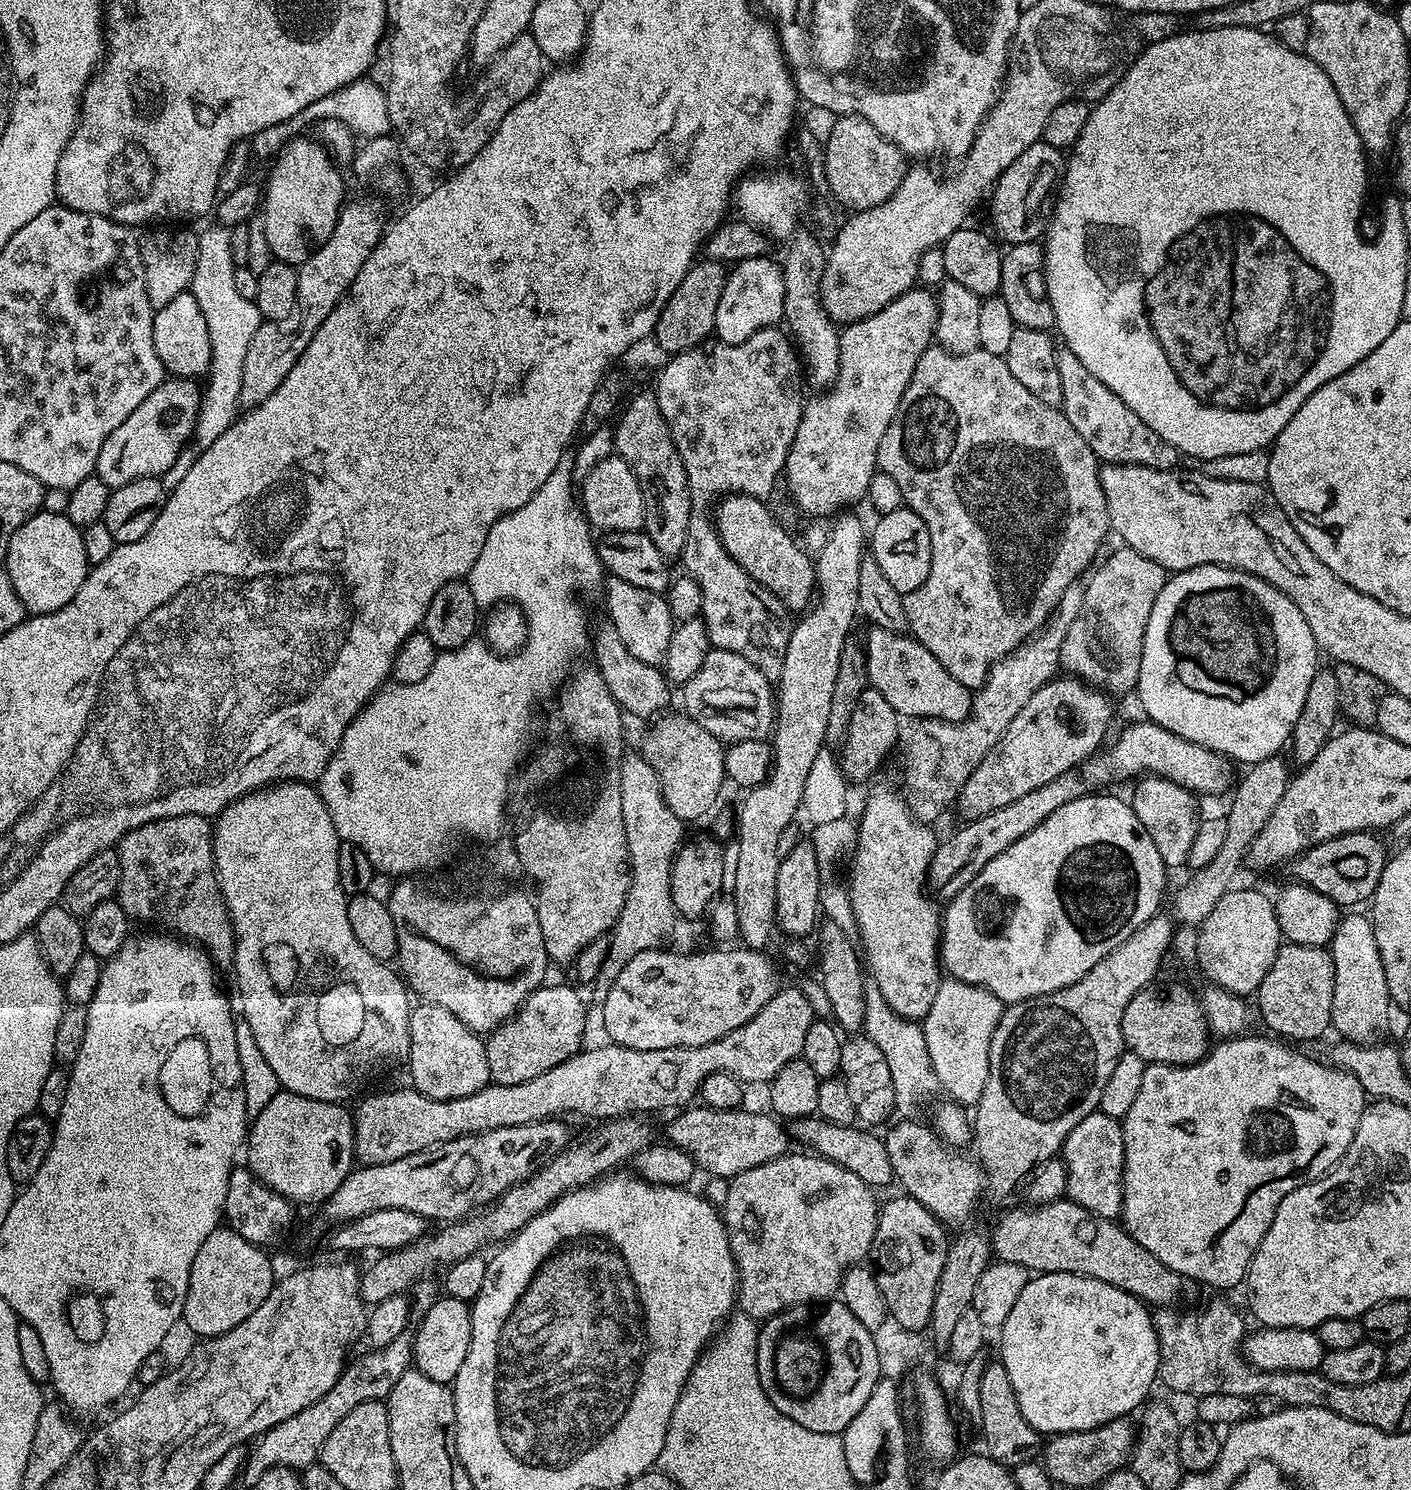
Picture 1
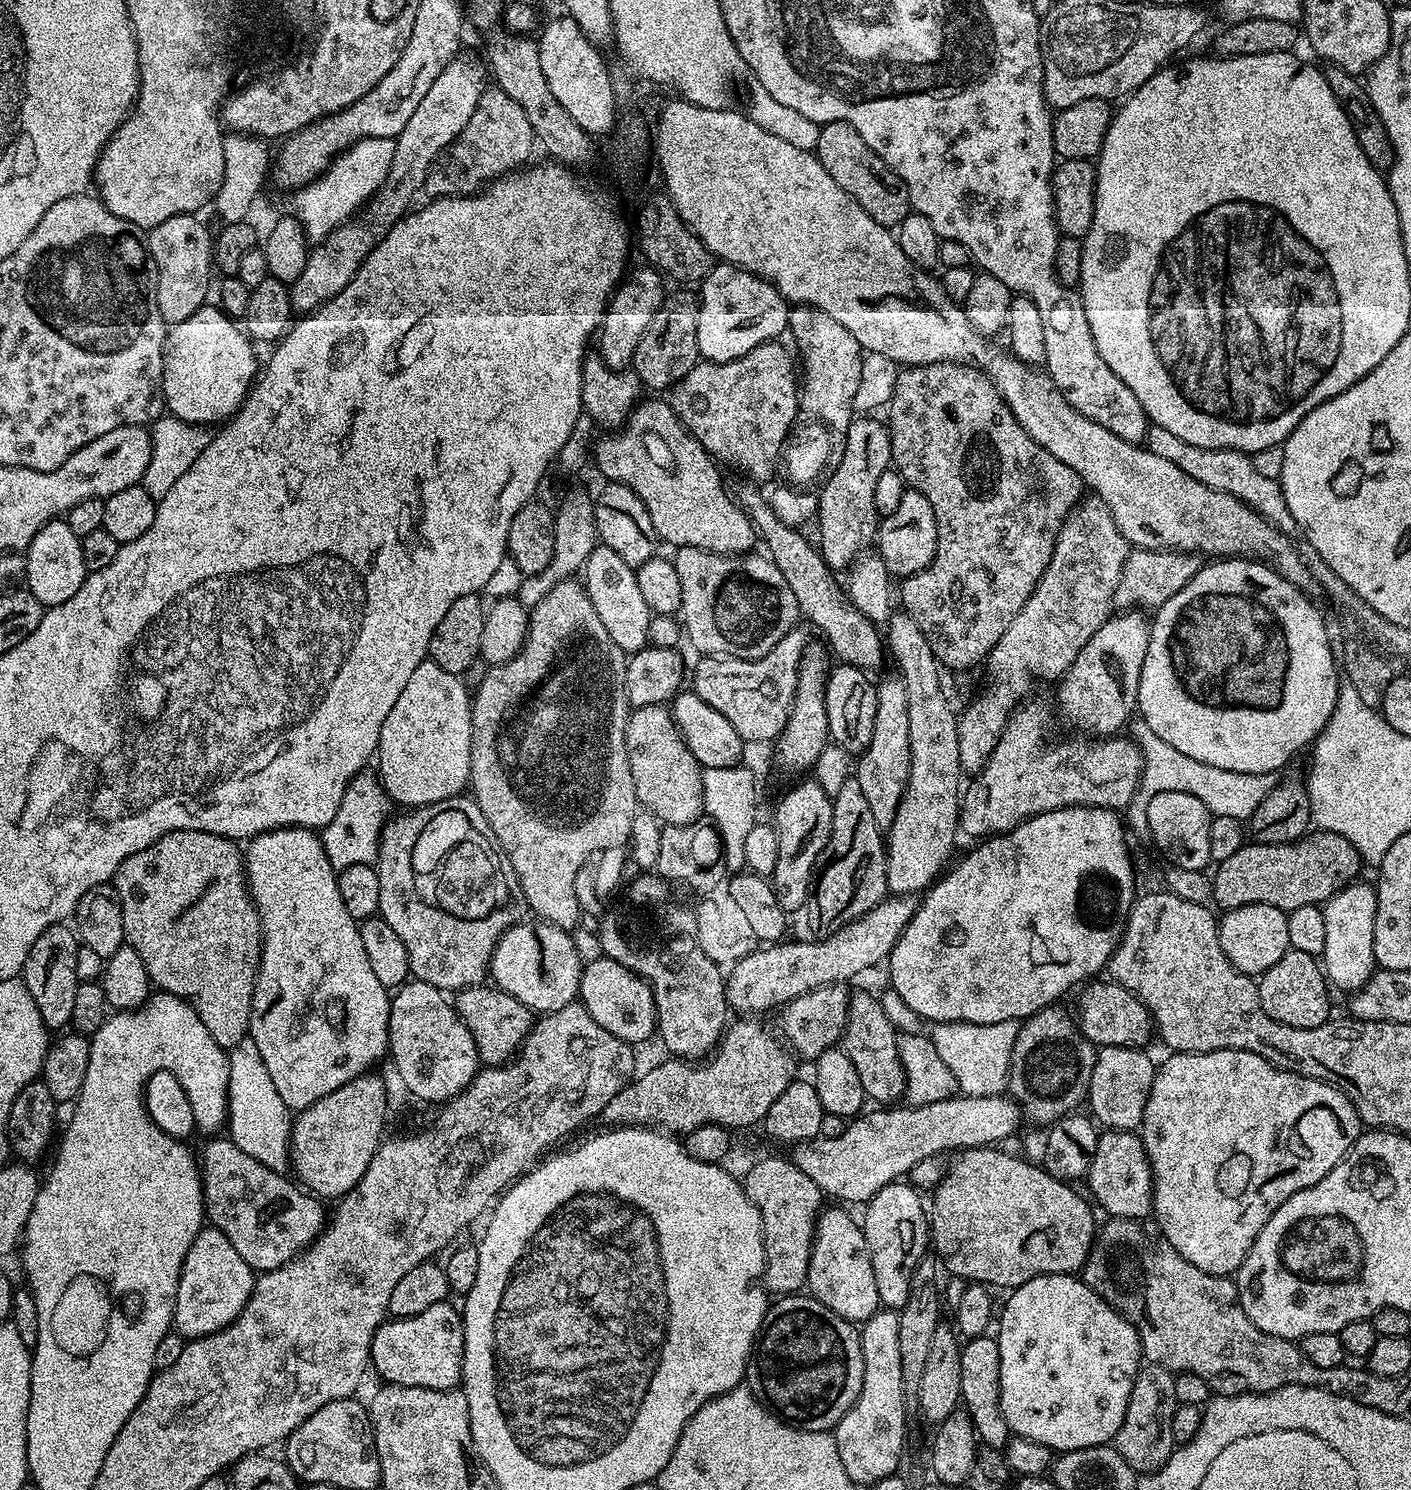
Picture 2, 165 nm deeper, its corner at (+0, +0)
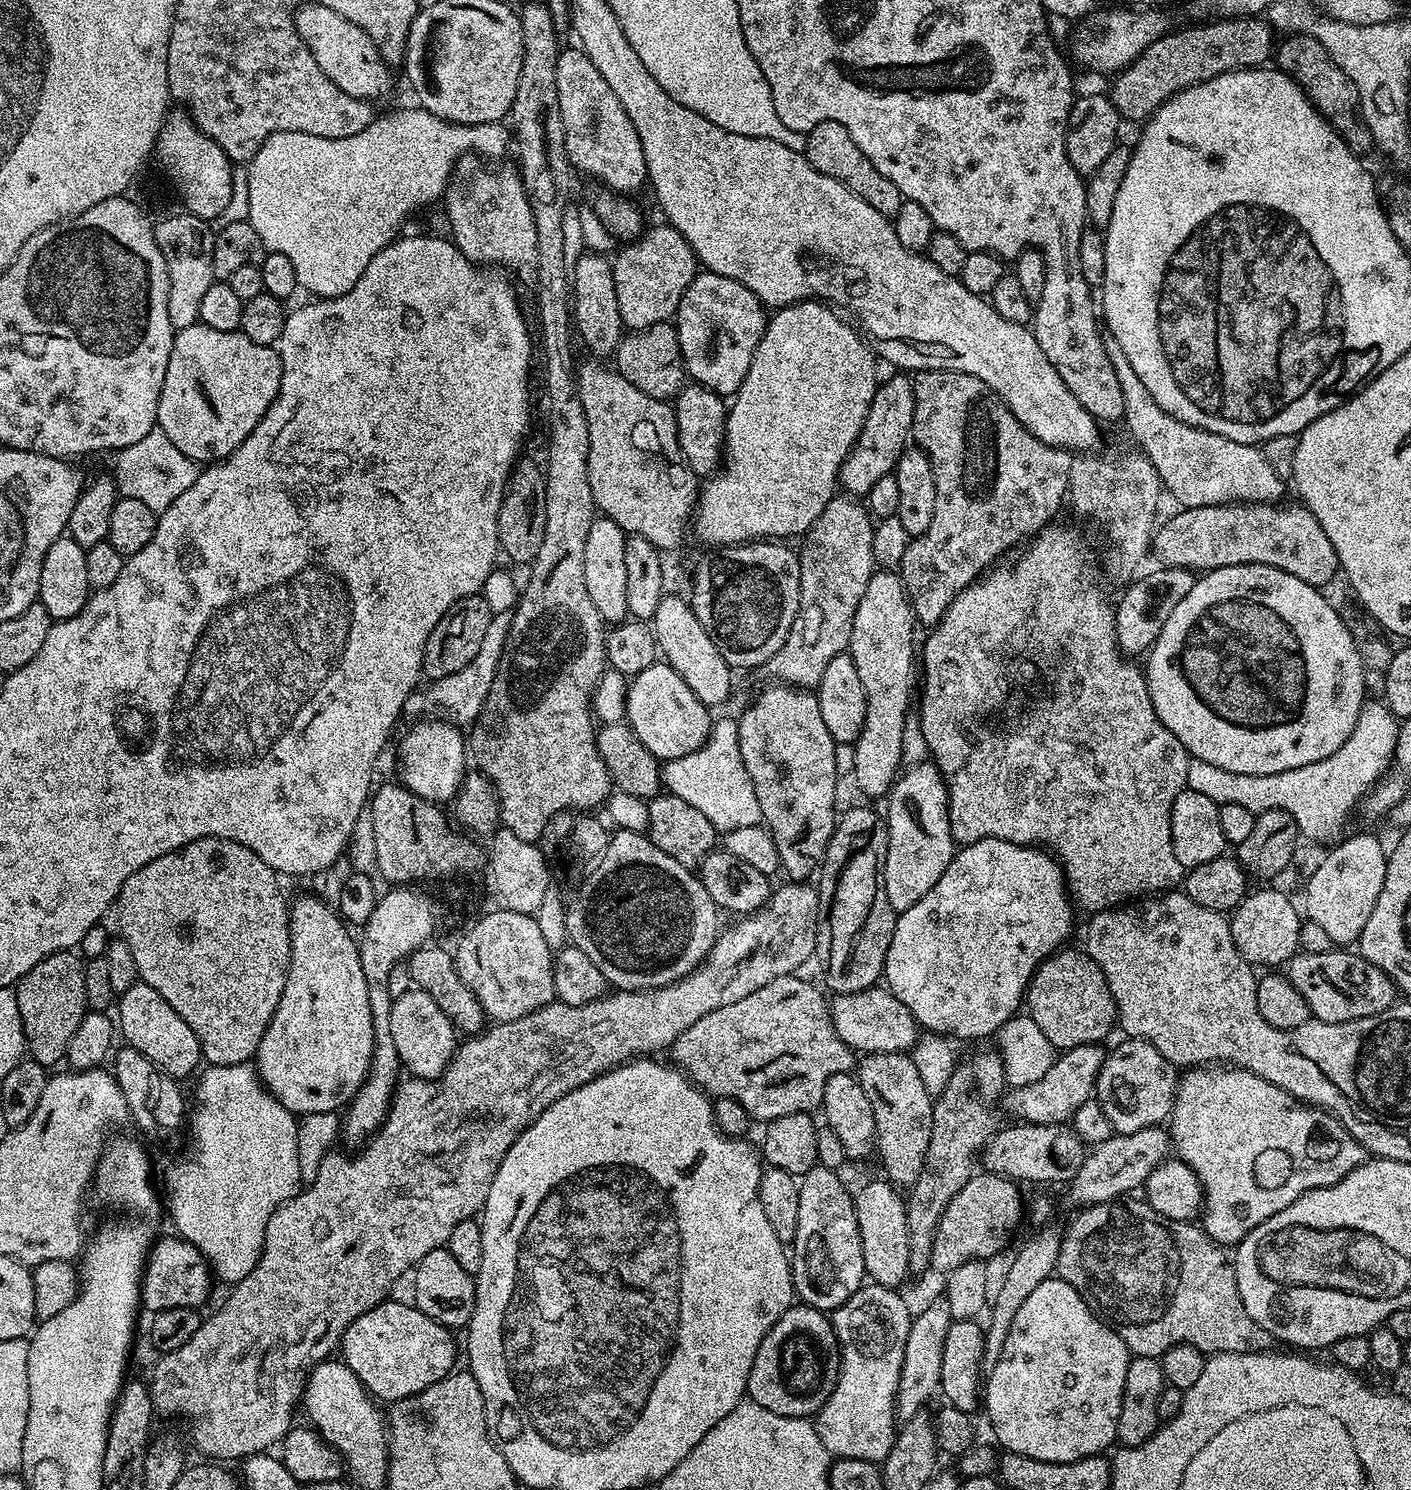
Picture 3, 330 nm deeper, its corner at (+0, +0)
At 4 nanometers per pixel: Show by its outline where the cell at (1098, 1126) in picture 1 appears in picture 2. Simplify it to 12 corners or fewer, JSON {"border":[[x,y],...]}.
{"border":[[1135,1131],[1099,1133],[1086,1185],[1117,1220],[1148,1220],[1152,1167]]}

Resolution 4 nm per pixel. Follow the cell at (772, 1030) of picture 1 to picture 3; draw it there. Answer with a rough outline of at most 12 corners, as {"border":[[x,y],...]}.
{"border":[[887,987],[831,1001],[853,1053],[902,1052],[918,1041],[914,1014]]}

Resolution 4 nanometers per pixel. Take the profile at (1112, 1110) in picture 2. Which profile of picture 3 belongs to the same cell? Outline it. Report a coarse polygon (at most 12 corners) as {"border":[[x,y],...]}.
{"border":[[1150,1042],[1104,1057],[1094,1098],[1113,1133],[1163,1125],[1178,1069]]}

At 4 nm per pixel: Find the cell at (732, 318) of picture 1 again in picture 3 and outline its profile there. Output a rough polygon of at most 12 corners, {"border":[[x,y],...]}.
{"border":[[697,271],[674,317],[685,373],[735,397],[769,319]]}

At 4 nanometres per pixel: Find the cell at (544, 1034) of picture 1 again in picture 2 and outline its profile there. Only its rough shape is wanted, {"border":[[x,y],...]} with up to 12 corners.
{"border":[[492,986],[460,989],[454,1007],[480,1055],[519,1053],[532,1009]]}

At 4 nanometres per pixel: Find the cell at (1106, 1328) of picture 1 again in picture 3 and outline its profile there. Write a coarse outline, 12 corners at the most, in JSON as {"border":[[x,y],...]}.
{"border":[[1038,1286],[982,1384],[995,1443],[1078,1462],[1117,1443],[1129,1350]]}

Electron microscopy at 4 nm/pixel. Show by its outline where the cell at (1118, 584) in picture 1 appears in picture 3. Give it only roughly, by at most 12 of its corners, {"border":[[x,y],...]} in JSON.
{"border":[[1303,503],[1180,508],[1151,555],[1261,564],[1323,589],[1340,563]]}

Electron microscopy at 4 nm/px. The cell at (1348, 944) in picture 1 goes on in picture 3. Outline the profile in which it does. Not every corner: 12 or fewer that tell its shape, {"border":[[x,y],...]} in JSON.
{"border":[[1376,836],[1341,839],[1304,892],[1307,919],[1352,946],[1386,882]]}

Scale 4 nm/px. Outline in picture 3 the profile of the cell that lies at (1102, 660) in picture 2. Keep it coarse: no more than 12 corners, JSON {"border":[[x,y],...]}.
{"border":[[1160,568],[1115,605],[1116,640],[1136,658],[1151,649],[1193,569]]}

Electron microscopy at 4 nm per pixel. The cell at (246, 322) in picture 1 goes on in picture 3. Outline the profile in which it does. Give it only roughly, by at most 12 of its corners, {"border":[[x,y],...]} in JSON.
{"border":[[158,426],[119,449],[123,498],[157,514],[201,471]]}

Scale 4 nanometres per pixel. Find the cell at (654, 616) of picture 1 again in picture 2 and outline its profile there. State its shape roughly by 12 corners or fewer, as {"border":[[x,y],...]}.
{"border":[[597,543],[582,583],[626,654],[649,647],[654,614],[636,569]]}

